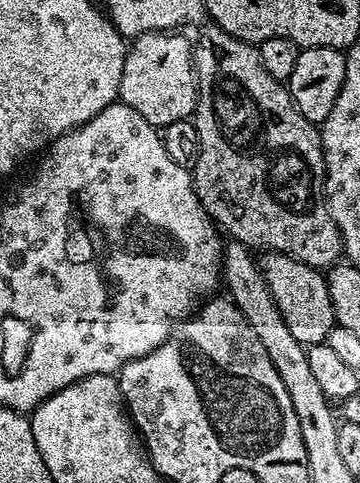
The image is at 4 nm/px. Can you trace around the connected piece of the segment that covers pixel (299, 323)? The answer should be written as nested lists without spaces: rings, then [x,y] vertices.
[[[273,252],[261,255],[260,267],[268,292],[272,300],[276,300],[276,308],[280,308],[280,316],[284,316],[284,324],[288,324],[288,332],[296,336],[301,346],[309,348],[323,345],[330,329],[336,324],[332,296],[328,296],[325,273],[292,256]]]

